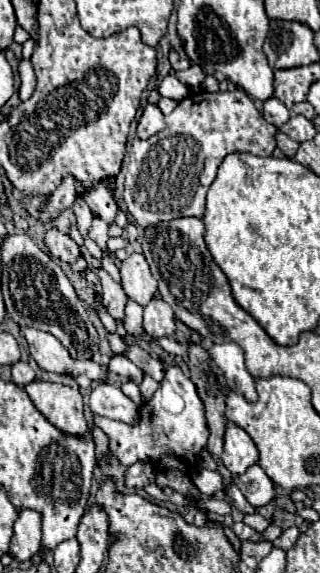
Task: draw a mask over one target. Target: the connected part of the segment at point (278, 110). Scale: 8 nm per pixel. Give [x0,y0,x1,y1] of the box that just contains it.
[263,97,291,127]

